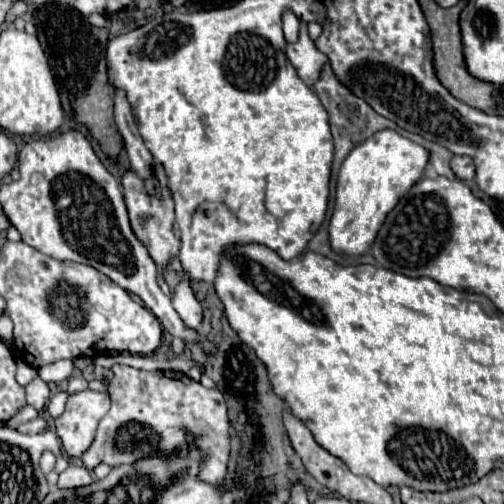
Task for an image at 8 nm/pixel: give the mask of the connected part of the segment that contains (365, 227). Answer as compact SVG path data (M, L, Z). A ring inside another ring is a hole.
M383 129L373 137L357 145L341 163L335 211L329 221L329 243L335 253L363 255L371 249L377 231L381 229L387 213L399 203L399 199L421 179L427 165L427 151L401 137L391 129Z

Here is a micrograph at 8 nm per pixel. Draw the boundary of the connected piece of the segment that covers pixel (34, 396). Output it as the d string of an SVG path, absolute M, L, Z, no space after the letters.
M35 377L35 379L25 387L25 391L27 391L27 403L33 405L37 411L41 411L41 409L45 407L47 399L49 399L49 387L47 387L47 383L41 381L39 377Z

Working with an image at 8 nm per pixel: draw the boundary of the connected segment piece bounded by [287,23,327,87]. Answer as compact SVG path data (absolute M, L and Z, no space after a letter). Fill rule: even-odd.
M301 23L301 33L299 33L299 41L287 45L287 59L291 61L291 65L295 67L299 79L305 85L313 85L317 83L323 65L327 63L327 55L323 55L315 43L309 39L307 33L307 23Z

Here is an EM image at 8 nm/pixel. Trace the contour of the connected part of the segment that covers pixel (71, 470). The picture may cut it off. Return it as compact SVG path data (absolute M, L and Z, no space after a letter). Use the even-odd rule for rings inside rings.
M69 465L61 475L59 475L59 481L57 485L61 489L77 489L77 487L85 487L93 483L93 477L91 477L91 471L85 469L85 467L77 467L77 465Z

